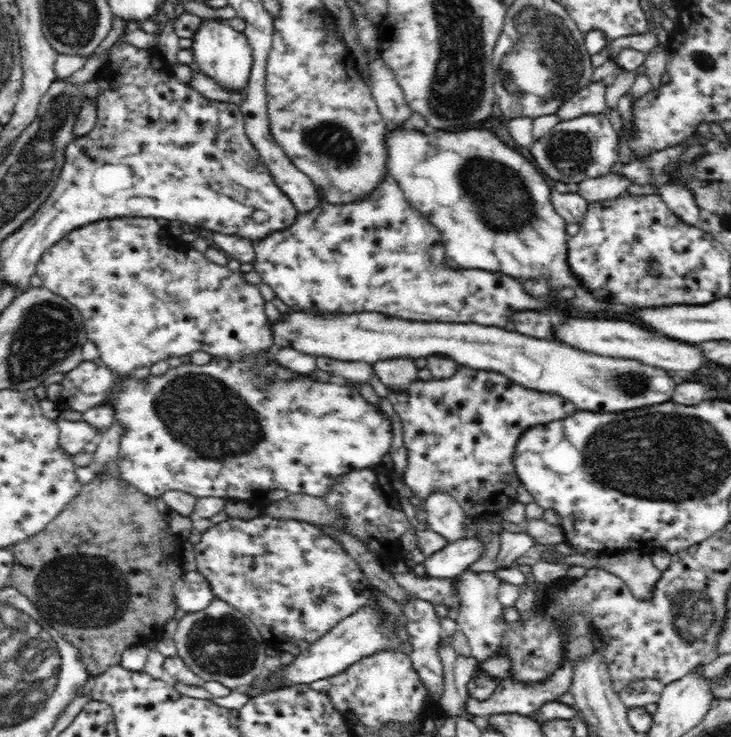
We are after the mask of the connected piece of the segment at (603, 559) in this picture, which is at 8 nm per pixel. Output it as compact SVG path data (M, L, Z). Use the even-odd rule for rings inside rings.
M625 551L618 554L602 555L599 558L588 558L582 553L562 555L560 562L572 566L604 568L619 576L631 590L634 597L648 600L660 578L661 570L652 562L650 555L638 551Z

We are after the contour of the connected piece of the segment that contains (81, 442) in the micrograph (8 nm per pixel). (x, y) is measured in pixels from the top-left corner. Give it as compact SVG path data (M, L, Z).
M60 415L56 422L60 431L58 445L71 455L84 452L84 446L94 442L100 433L86 421L68 421Z

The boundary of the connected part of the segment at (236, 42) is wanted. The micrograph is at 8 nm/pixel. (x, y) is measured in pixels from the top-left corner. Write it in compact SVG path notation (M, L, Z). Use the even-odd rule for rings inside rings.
M222 18L202 19L202 24L200 24L200 28L196 30L196 34L194 34L192 40L193 55L196 64L199 66L199 72L213 78L218 84L231 90L234 92L234 95L238 97L238 90L246 88L248 84L253 63L253 50L246 36L244 36L244 33L238 32L231 26L228 26L227 21Z

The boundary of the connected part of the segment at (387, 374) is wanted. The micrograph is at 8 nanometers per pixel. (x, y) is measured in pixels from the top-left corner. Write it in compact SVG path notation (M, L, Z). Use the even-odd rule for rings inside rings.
M394 358L386 362L376 362L374 372L380 377L389 390L408 390L410 384L418 381L418 369L414 365L414 360L410 358ZM402 388L402 390L400 390Z

